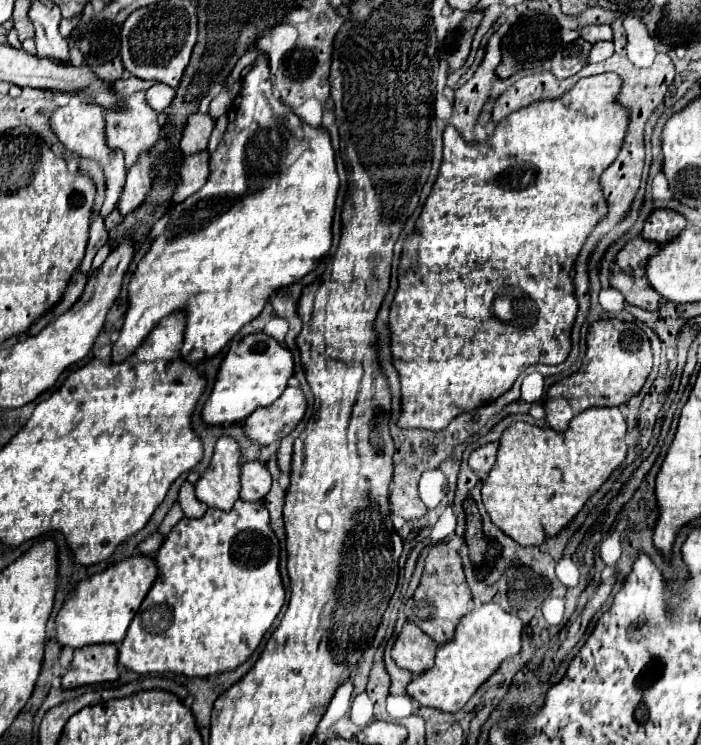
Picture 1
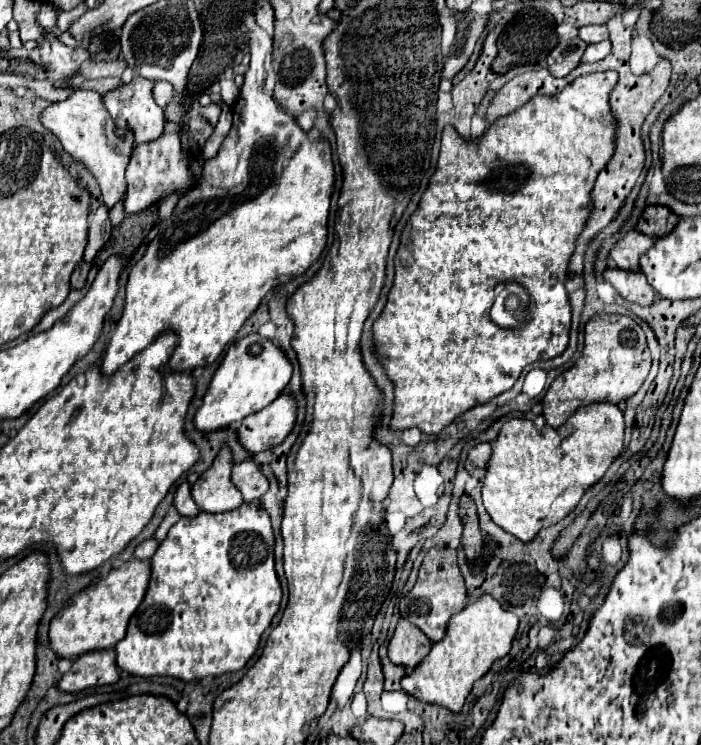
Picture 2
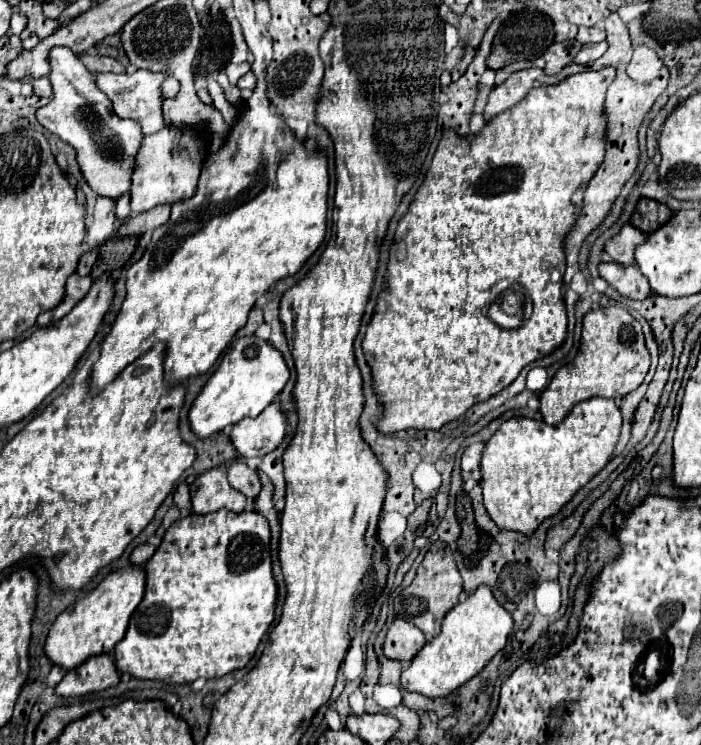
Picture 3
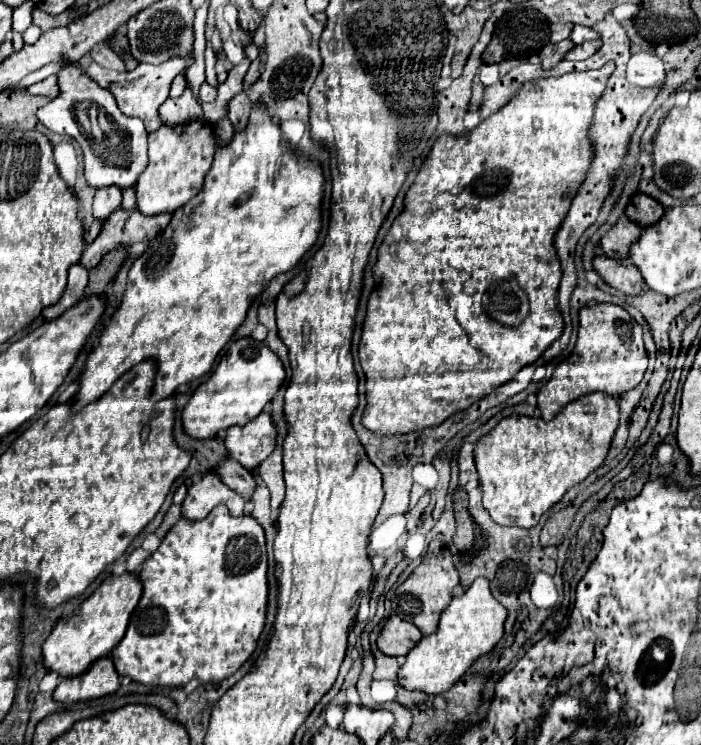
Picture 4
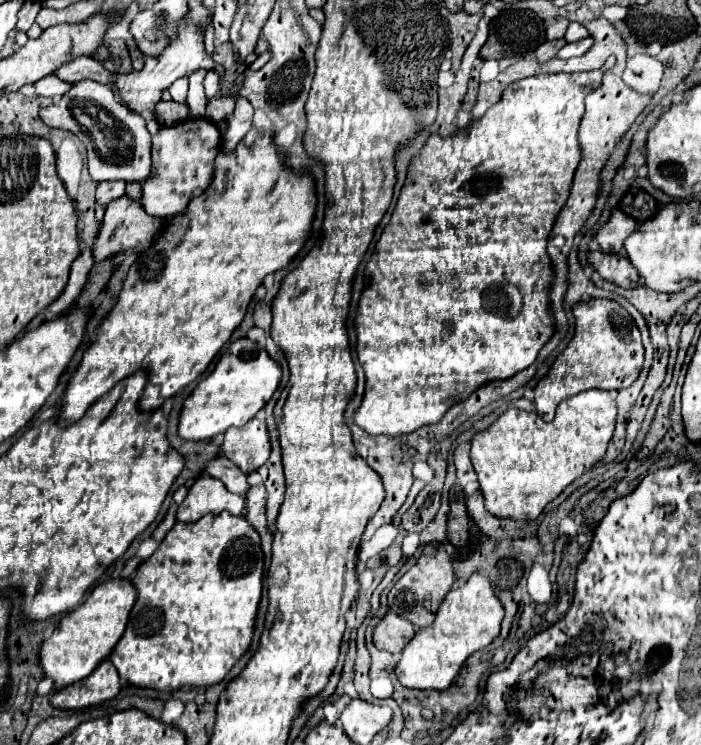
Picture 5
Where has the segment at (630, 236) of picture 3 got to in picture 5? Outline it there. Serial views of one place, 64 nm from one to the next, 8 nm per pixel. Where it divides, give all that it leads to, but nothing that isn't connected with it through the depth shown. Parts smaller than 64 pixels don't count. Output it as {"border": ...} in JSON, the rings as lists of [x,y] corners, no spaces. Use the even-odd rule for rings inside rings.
{"border":[[[614,208],[608,222],[596,230],[596,240],[604,252],[620,252],[624,240],[636,230],[636,220]]]}

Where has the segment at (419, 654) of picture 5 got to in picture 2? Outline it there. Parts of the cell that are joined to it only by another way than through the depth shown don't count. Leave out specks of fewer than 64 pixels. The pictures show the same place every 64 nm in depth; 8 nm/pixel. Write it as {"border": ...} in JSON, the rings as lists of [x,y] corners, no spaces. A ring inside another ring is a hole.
{"border":[[[482,594],[448,622],[444,640],[432,642],[424,660],[402,678],[402,690],[424,702],[438,702],[452,712],[460,712],[472,684],[482,678],[494,660],[506,656],[518,630],[518,618],[506,612],[490,594]]]}

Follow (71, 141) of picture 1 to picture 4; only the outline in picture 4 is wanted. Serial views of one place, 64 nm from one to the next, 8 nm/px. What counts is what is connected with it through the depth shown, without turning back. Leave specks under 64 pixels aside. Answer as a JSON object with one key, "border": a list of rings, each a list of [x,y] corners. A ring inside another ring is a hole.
{"border":[[[70,64],[68,68],[60,70],[58,84],[60,84],[60,96],[38,110],[38,120],[48,130],[58,132],[58,134],[68,134],[80,144],[80,148],[84,152],[84,174],[86,174],[86,180],[90,186],[94,186],[94,188],[104,188],[108,184],[120,184],[120,188],[134,186],[138,176],[148,166],[148,132],[146,132],[142,120],[130,118],[124,112],[120,112],[112,92],[108,88],[100,88],[92,78],[84,76],[84,72],[80,72],[80,68],[76,68],[76,64]]]}

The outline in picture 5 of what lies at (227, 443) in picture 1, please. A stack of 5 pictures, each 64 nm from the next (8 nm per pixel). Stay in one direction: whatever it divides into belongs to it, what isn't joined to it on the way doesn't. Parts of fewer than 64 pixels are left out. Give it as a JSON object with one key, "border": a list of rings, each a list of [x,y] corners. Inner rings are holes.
{"border":[[[200,476],[194,486],[188,490],[188,496],[178,506],[176,518],[178,522],[192,524],[198,522],[204,514],[218,516],[222,510],[240,516],[244,510],[244,496],[236,496],[220,484],[220,480],[210,480],[208,476]]]}

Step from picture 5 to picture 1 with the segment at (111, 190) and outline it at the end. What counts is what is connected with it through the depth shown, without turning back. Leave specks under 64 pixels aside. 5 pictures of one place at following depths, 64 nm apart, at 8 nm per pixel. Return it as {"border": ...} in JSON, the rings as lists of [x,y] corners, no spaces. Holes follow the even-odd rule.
{"border":[[[94,216],[92,224],[90,224],[90,240],[88,240],[88,248],[86,248],[86,256],[80,264],[80,268],[84,268],[84,272],[90,270],[90,264],[96,256],[96,252],[106,244],[108,240],[108,232],[106,232],[106,226],[104,226],[104,218],[102,216]]]}

